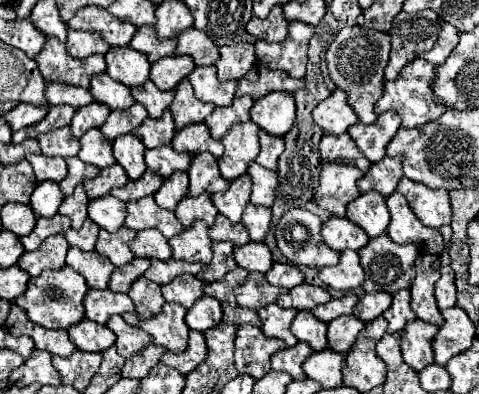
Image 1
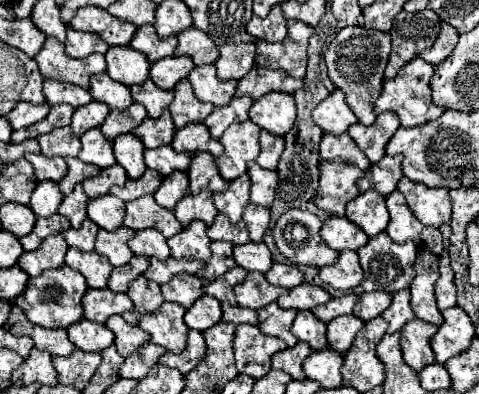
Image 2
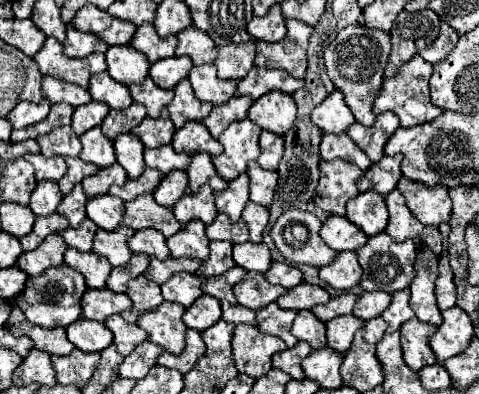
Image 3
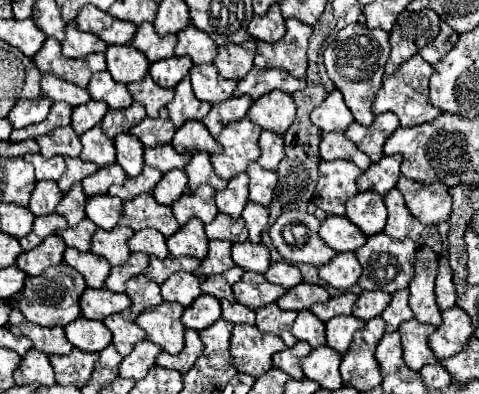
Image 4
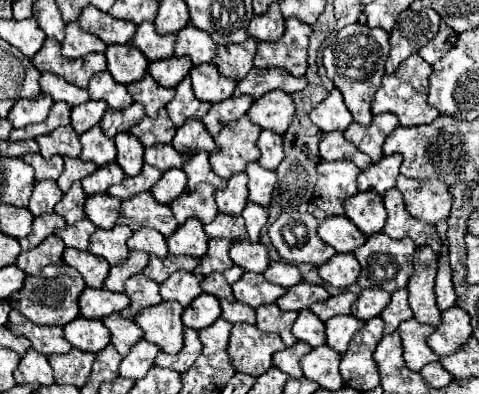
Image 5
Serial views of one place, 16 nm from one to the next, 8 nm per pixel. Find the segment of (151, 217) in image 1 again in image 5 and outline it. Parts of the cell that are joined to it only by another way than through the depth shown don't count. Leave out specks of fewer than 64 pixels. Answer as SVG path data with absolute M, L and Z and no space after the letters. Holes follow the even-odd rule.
M140 192L140 194L136 194L134 198L124 200L124 202L122 202L122 218L118 218L118 222L120 222L120 220L122 220L124 226L128 226L128 228L132 228L132 230L138 230L138 228L144 228L144 226L146 226L146 228L152 228L152 230L158 230L164 238L168 238L168 236L178 228L178 222L176 222L176 218L172 216L170 206L156 202L156 200L150 196L150 192Z

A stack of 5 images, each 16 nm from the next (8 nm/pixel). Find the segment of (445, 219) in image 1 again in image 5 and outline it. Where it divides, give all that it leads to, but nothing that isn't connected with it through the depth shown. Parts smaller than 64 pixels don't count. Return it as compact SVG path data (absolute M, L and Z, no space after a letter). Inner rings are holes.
M400 174L396 188L402 194L404 206L410 216L426 224L436 224L448 218L448 212L452 208L452 196L444 180L436 180L436 176L428 180L418 180Z

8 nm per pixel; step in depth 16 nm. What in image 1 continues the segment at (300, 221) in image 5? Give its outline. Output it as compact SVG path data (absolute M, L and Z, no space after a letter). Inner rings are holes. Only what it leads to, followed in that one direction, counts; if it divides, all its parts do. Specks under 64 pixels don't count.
M288 210L276 224L274 238L280 252L294 266L324 268L336 264L340 256L336 250L328 248L320 236L322 220L308 210Z

